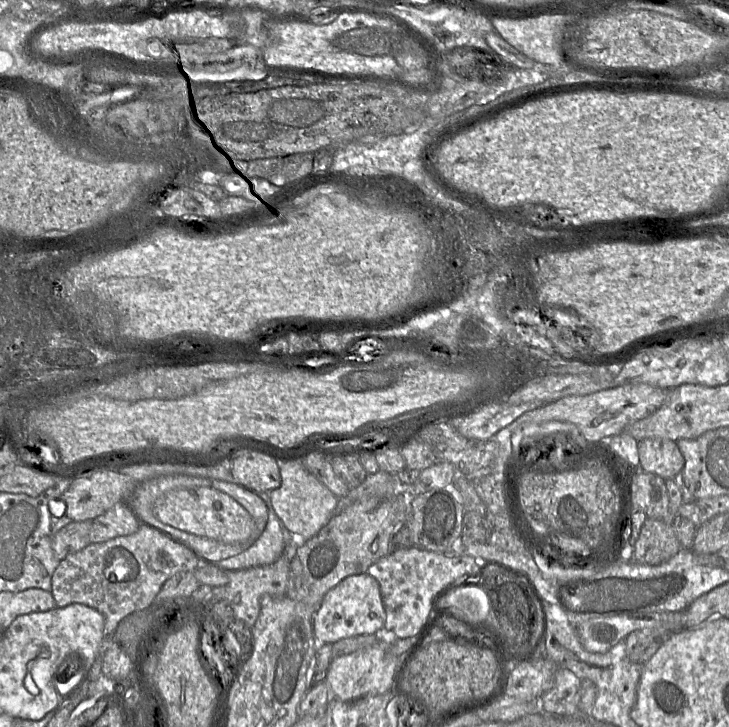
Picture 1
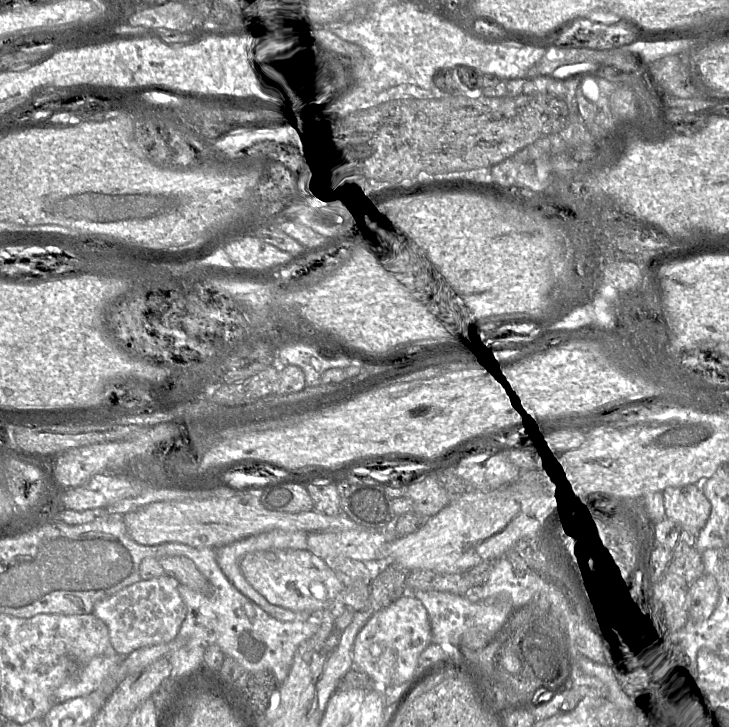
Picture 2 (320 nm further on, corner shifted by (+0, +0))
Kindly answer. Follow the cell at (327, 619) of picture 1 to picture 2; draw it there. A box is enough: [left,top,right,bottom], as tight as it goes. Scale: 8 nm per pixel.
[353,594,432,690]

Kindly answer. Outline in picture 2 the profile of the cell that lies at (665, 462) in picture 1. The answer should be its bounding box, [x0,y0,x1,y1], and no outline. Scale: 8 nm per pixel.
[662,484,711,536]

